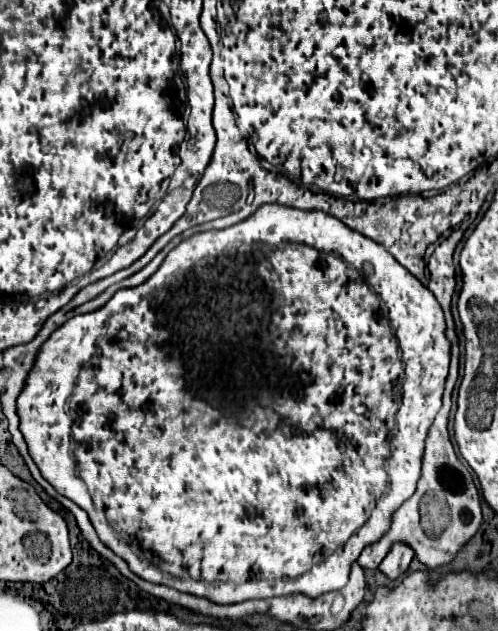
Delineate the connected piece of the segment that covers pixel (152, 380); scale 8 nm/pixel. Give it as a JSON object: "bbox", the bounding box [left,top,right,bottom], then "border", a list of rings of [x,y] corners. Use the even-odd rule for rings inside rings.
{"bbox":[16,205,452,605],"border":[[[264,205],[264,207],[260,207],[260,209],[258,209],[258,211],[256,211],[256,213],[252,213],[252,215],[250,215],[250,217],[248,217],[248,219],[244,219],[244,221],[240,221],[240,223],[236,223],[236,225],[232,225],[232,227],[228,227],[228,229],[212,229],[212,231],[204,231],[204,233],[196,233],[196,235],[192,235],[192,237],[190,237],[190,239],[184,239],[184,241],[182,241],[182,243],[180,243],[180,245],[178,245],[178,247],[176,247],[176,249],[172,249],[172,251],[170,251],[170,253],[168,253],[168,255],[166,255],[166,259],[164,259],[164,263],[162,263],[162,265],[160,265],[160,269],[158,269],[158,271],[156,271],[156,273],[154,273],[154,275],[152,275],[152,277],[150,277],[150,279],[146,279],[146,281],[144,281],[144,283],[142,283],[142,285],[138,285],[138,287],[132,287],[132,289],[120,289],[120,291],[116,291],[116,295],[114,295],[114,297],[112,297],[112,299],[110,299],[110,301],[108,301],[108,303],[106,303],[106,305],[104,305],[104,307],[100,307],[100,309],[98,309],[98,311],[92,311],[92,313],[86,313],[86,315],[76,315],[76,317],[72,317],[72,319],[70,319],[70,321],[66,321],[66,323],[64,323],[64,325],[62,325],[62,327],[60,327],[60,329],[56,329],[56,331],[54,331],[54,333],[52,333],[52,335],[50,335],[50,337],[48,337],[48,341],[46,341],[46,343],[44,343],[44,345],[42,345],[42,347],[40,347],[40,353],[38,353],[38,355],[36,355],[36,362],[35,362],[35,364],[34,364],[34,366],[33,366],[33,367],[32,367],[32,369],[30,369],[30,375],[28,375],[28,377],[26,377],[26,381],[24,381],[24,389],[22,389],[22,391],[20,391],[20,395],[18,395],[18,399],[16,399],[16,413],[18,413],[18,417],[20,417],[20,431],[22,431],[22,435],[24,435],[24,439],[26,439],[26,443],[28,443],[28,453],[30,453],[30,457],[32,457],[32,459],[34,459],[34,463],[36,463],[36,467],[38,467],[38,469],[40,469],[40,473],[42,473],[42,477],[44,477],[44,479],[48,479],[48,481],[50,481],[50,483],[52,483],[52,485],[54,485],[54,487],[56,487],[56,491],[58,491],[58,493],[60,493],[60,495],[64,495],[64,497],[68,497],[68,499],[70,499],[70,501],[74,501],[74,503],[76,503],[76,505],[80,505],[80,507],[82,507],[82,509],[84,509],[84,511],[86,511],[86,513],[88,513],[88,517],[90,517],[90,521],[92,521],[92,525],[94,525],[94,529],[96,529],[96,533],[98,533],[98,537],[100,537],[100,539],[102,539],[102,543],[104,543],[104,545],[106,545],[106,547],[110,547],[110,549],[112,549],[112,551],[116,551],[116,553],[118,553],[118,557],[122,557],[122,559],[124,559],[124,561],[126,561],[126,563],[128,563],[128,565],[130,565],[130,569],[132,569],[132,571],[134,571],[134,573],[136,573],[136,575],[138,575],[138,577],[140,577],[140,579],[144,579],[144,581],[152,581],[152,579],[156,579],[156,577],[160,577],[160,579],[162,579],[162,581],[160,581],[160,583],[162,583],[162,585],[166,585],[166,587],[174,587],[174,589],[178,589],[178,591],[184,591],[184,593],[190,593],[190,595],[198,595],[198,597],[206,597],[206,599],[210,599],[210,601],[212,601],[212,603],[218,603],[218,605],[230,605],[230,603],[240,603],[240,601],[248,601],[248,599],[252,599],[252,597],[254,597],[254,599],[268,599],[268,597],[286,597],[286,595],[298,595],[298,593],[300,593],[300,595],[306,595],[306,597],[320,597],[320,595],[324,595],[324,593],[328,593],[328,591],[338,591],[338,589],[342,589],[342,587],[344,587],[344,585],[346,585],[346,583],[348,583],[348,575],[350,575],[350,567],[352,567],[352,563],[354,563],[354,561],[356,561],[356,559],[358,559],[358,557],[360,557],[360,553],[362,553],[362,549],[364,549],[364,547],[366,547],[366,545],[372,545],[372,543],[376,543],[376,541],[380,541],[380,539],[382,539],[382,537],[384,537],[384,535],[386,535],[386,533],[388,533],[388,529],[390,529],[390,521],[392,521],[392,513],[394,513],[394,511],[396,511],[396,509],[398,509],[398,507],[400,507],[400,505],[402,505],[402,503],[404,503],[404,501],[406,501],[406,499],[408,499],[408,497],[412,497],[412,495],[414,495],[414,491],[416,491],[416,483],[418,483],[418,479],[420,479],[420,469],[422,469],[422,455],[424,455],[424,441],[426,441],[426,437],[428,437],[428,431],[430,431],[430,427],[432,427],[432,423],[434,423],[434,417],[436,417],[436,413],[438,413],[438,411],[440,411],[440,407],[442,407],[442,393],[444,393],[444,383],[446,383],[446,377],[448,377],[448,367],[450,367],[450,345],[452,345],[452,343],[450,343],[450,341],[448,341],[448,337],[446,337],[446,321],[444,321],[444,311],[442,311],[442,307],[440,307],[440,303],[438,303],[438,301],[436,301],[436,297],[434,297],[434,295],[432,295],[432,293],[430,293],[430,291],[428,291],[428,287],[424,287],[424,285],[422,285],[422,283],[420,283],[420,281],[418,281],[418,279],[416,279],[416,277],[414,277],[414,275],[412,275],[412,273],[410,273],[410,271],[406,271],[406,269],[404,269],[404,267],[402,267],[402,265],[400,265],[400,263],[398,263],[398,261],[396,261],[396,259],[394,259],[394,257],[392,257],[392,255],[390,255],[390,253],[388,253],[388,251],[386,251],[386,249],[384,249],[384,245],[380,245],[380,243],[376,243],[376,241],[372,241],[372,239],[368,239],[368,237],[364,237],[364,235],[360,235],[360,233],[356,233],[356,231],[352,231],[352,229],[348,229],[348,227],[346,227],[346,225],[344,225],[344,223],[342,223],[342,221],[336,221],[336,219],[334,219],[334,217],[328,217],[328,215],[326,215],[326,213],[324,213],[324,211],[308,211],[308,213],[306,213],[306,211],[300,211],[300,209],[288,209],[288,207],[284,207],[284,205]],[[68,341],[82,341],[82,343],[80,343],[80,345],[78,345],[78,347],[76,347],[76,345],[74,345],[74,347],[72,347],[72,345],[66,345],[66,343],[68,343]],[[394,435],[396,435],[396,453],[392,453],[392,451],[390,451],[390,441],[392,441],[392,437],[394,437]],[[388,473],[392,473],[392,489],[388,489],[388,497],[382,497],[382,495],[384,495],[384,491],[386,491],[386,487],[388,487]]]}

